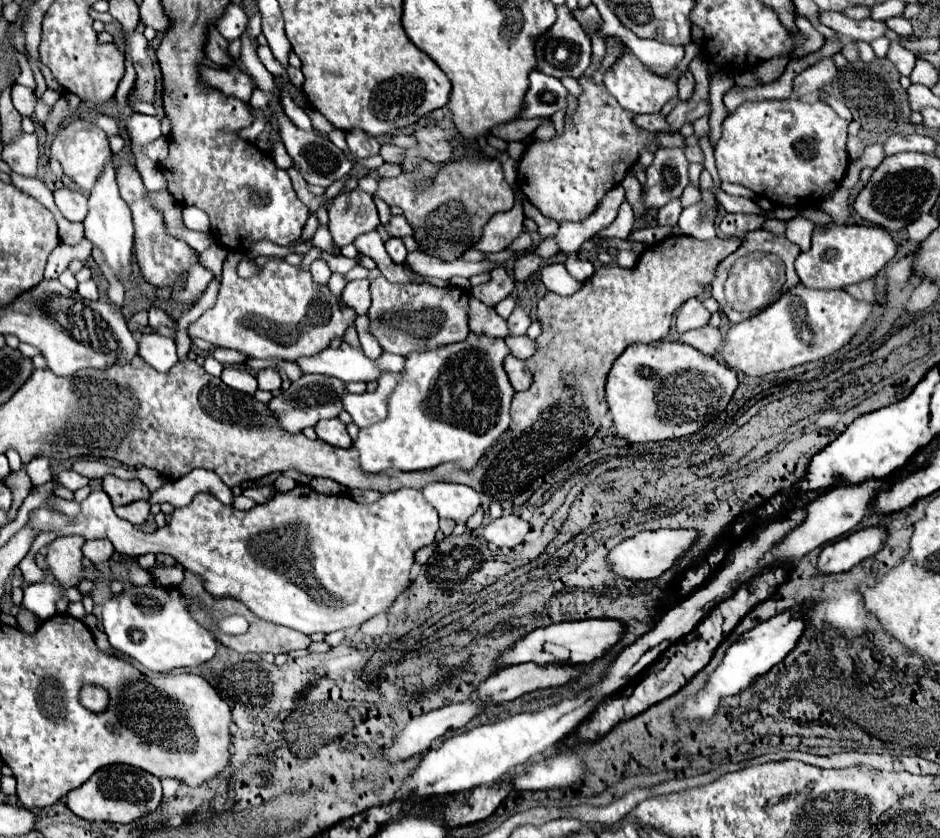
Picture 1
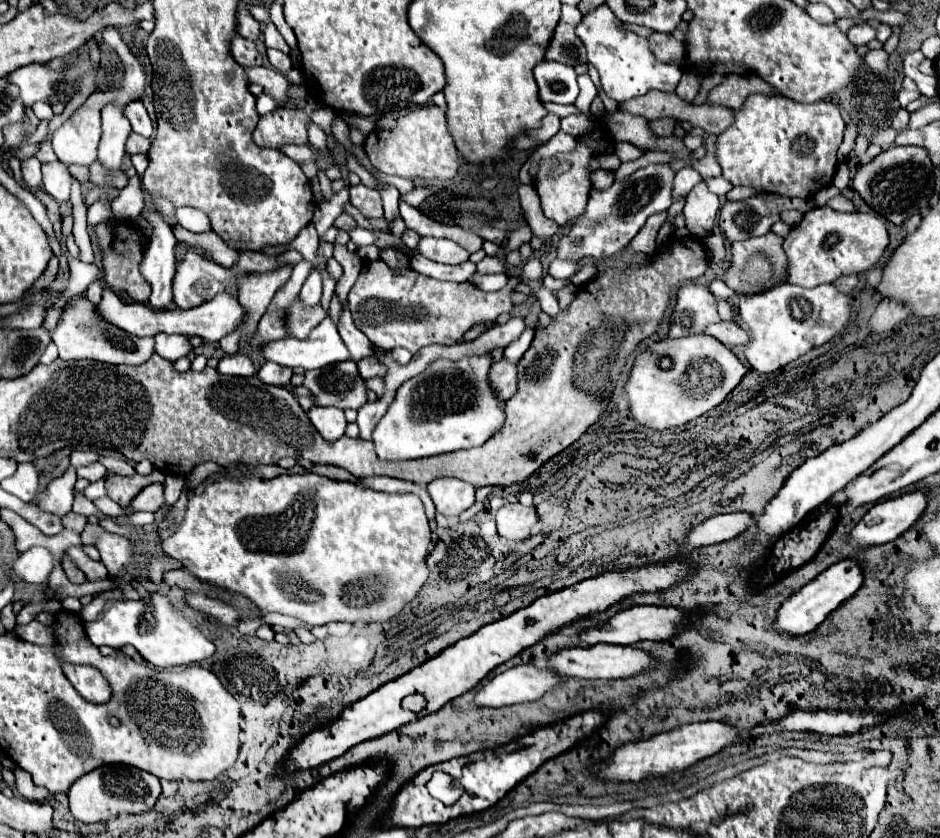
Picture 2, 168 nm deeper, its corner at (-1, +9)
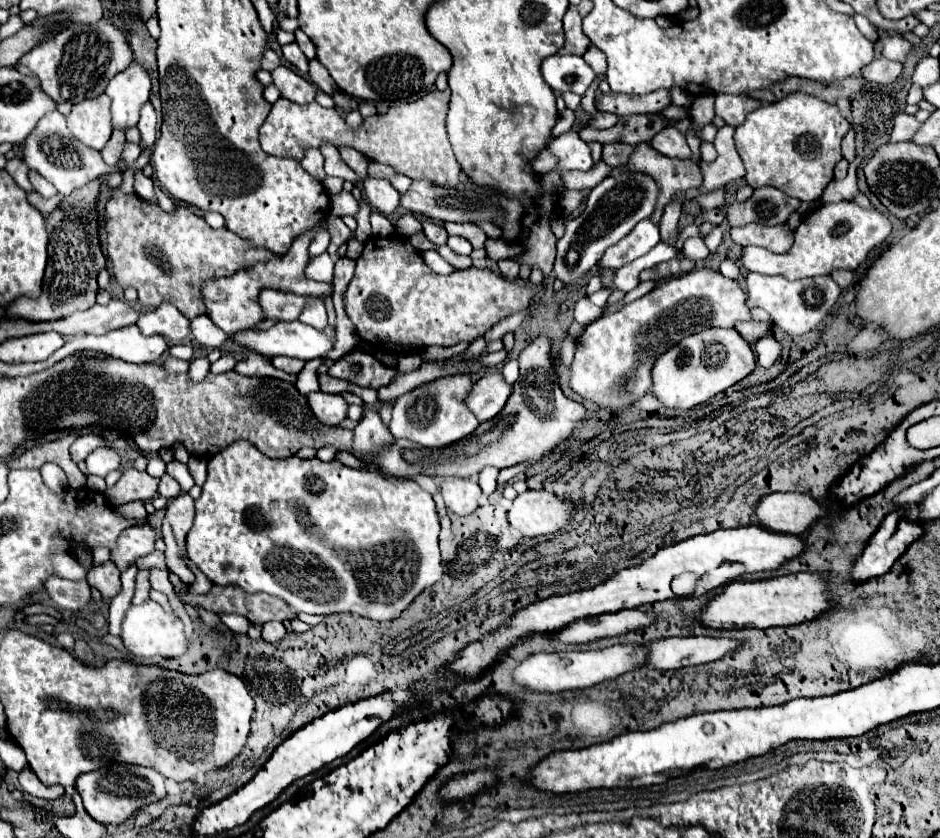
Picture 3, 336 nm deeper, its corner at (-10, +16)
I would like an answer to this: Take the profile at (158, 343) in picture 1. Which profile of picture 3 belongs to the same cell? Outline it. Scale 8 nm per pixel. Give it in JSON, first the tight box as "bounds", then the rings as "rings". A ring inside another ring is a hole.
{"bounds":[191,316,229,348],"rings":[[[197,316],[191,320],[191,332],[193,332],[193,338],[205,346],[205,348],[219,348],[229,336],[217,328],[209,316]]]}

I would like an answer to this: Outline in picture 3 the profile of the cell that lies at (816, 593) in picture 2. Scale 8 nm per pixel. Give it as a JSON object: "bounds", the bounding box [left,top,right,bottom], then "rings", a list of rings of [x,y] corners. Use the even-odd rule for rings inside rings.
{"bounds":[853,512,923,582],"rings":[[[889,512],[873,534],[853,568],[853,580],[863,582],[885,574],[893,562],[905,554],[909,544],[923,536],[923,524],[907,524],[903,512]]]}

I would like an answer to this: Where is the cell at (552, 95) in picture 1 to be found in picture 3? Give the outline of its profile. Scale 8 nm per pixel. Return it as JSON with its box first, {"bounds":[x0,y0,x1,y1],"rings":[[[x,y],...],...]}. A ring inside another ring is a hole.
{"bounds":[541,54,597,96],"rings":[[[553,54],[551,58],[545,58],[541,64],[541,74],[555,92],[569,90],[579,96],[583,96],[589,84],[597,78],[597,74],[583,60],[583,56],[575,54]]]}

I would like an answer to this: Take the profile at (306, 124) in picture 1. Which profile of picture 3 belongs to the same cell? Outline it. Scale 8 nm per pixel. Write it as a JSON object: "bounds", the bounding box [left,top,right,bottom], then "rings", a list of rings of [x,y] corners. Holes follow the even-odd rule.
{"bounds":[321,144,363,184],"rings":[[[323,144],[321,154],[325,158],[325,174],[327,176],[339,176],[339,178],[343,178],[347,182],[353,182],[353,184],[363,182],[363,178],[359,178],[351,168],[347,168],[347,164],[339,156],[339,150],[333,148],[331,144]]]}

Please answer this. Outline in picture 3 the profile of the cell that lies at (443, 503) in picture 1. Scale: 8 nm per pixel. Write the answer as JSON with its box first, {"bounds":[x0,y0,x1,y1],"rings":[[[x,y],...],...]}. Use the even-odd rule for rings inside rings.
{"bounds":[441,478,481,516],"rings":[[[445,478],[441,484],[441,496],[443,496],[449,512],[467,516],[477,510],[479,498],[481,498],[481,488],[473,480]]]}

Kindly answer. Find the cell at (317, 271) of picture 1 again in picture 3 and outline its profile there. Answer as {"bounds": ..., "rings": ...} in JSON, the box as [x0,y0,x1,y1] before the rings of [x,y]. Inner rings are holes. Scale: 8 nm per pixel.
{"bounds":[299,298,327,330],"rings":[[[315,298],[299,316],[301,322],[313,326],[313,328],[319,328],[319,330],[325,330],[327,328],[327,312],[323,308],[323,300],[321,298]]]}

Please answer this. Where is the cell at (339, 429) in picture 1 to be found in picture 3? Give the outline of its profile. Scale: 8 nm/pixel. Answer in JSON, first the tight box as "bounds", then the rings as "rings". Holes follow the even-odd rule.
{"bounds":[307,390,349,426],"rings":[[[321,390],[309,394],[307,402],[309,402],[309,408],[315,414],[315,418],[327,426],[337,426],[341,420],[345,420],[347,408],[349,408],[349,404],[345,402],[343,396],[325,394]]]}

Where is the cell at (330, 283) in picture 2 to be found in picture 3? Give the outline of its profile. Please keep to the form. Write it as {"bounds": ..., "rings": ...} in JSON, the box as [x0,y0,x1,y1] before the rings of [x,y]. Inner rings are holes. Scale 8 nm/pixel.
{"bounds":[231,320,333,362],"rings":[[[299,320],[277,322],[269,330],[243,330],[243,332],[237,332],[231,340],[235,344],[239,344],[241,348],[257,352],[257,354],[261,354],[265,358],[287,356],[287,358],[299,358],[299,360],[305,360],[305,362],[313,360],[313,358],[319,358],[319,356],[327,354],[333,348],[333,342],[325,332],[319,332],[319,330],[307,326],[307,324],[299,322]]]}

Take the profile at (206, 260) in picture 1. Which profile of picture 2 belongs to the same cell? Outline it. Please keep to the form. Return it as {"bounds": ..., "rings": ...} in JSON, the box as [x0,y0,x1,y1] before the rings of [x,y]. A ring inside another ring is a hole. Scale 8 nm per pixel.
{"bounds":[98,285,242,341],"rings":[[[106,285],[104,287],[104,295],[102,301],[98,303],[98,313],[110,321],[112,325],[136,335],[136,337],[154,337],[156,333],[164,331],[164,333],[182,333],[182,335],[198,335],[206,341],[218,341],[222,339],[226,333],[234,331],[240,321],[242,321],[242,307],[238,303],[238,299],[230,293],[222,293],[216,295],[214,299],[202,303],[200,307],[192,307],[192,309],[166,309],[166,311],[158,311],[152,309],[144,303],[122,303],[120,297]]]}

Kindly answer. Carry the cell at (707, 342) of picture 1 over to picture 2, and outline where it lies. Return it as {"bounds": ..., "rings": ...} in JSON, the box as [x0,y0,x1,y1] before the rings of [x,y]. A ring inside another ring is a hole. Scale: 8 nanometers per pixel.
{"bounds":[704,321,748,347],"rings":[[[720,321],[720,323],[714,323],[710,327],[706,327],[704,331],[706,335],[718,339],[722,345],[726,347],[732,347],[732,345],[744,345],[748,343],[748,333],[744,329],[740,329],[734,321]]]}

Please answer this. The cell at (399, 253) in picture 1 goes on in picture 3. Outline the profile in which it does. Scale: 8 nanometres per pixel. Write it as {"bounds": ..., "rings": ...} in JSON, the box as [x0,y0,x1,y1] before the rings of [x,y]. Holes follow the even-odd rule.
{"bounds":[423,222,449,244],"rings":[[[423,222],[423,232],[425,232],[425,236],[433,242],[433,244],[445,244],[447,242],[447,238],[449,238],[449,234],[445,232],[445,228],[443,226],[439,226],[439,224],[433,224],[433,222]]]}

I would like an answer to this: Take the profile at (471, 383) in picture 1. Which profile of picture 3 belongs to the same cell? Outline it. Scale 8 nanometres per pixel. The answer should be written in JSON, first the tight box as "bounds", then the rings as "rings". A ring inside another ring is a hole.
{"bounds":[389,376,479,448],"rings":[[[447,376],[399,396],[393,404],[393,420],[389,424],[391,434],[395,438],[409,438],[427,448],[441,448],[469,436],[479,426],[475,414],[467,410],[463,402],[471,386],[473,382],[469,376]]]}

